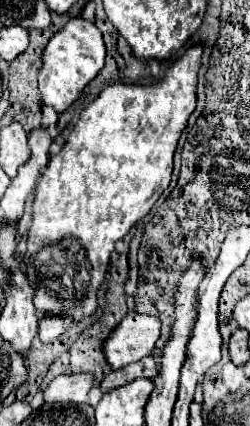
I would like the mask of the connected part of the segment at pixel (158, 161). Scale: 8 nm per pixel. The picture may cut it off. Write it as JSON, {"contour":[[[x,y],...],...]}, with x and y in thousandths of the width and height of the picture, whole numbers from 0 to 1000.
{"contour":[[[808,110],[752,115],[632,200],[440,200],[320,270],[256,350],[168,406],[128,472],[128,528],[104,561],[104,650],[136,669],[136,716],[168,739],[248,739],[296,754],[368,744],[392,725],[392,678],[424,664],[440,599],[536,523],[576,514],[680,434],[688,364],[760,265],[784,256],[784,176]]]}

